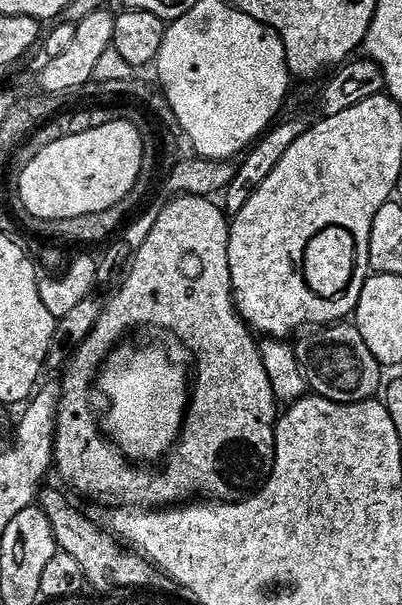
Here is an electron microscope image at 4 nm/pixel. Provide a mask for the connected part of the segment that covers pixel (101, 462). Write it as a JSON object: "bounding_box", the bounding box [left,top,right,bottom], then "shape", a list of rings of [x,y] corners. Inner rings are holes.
{"bounding_box":[51,193,277,507],"shape":[[[180,193],[167,200],[171,201],[159,205],[159,214],[152,230],[145,236],[141,247],[137,247],[130,257],[115,289],[117,291],[110,294],[92,329],[71,350],[65,362],[62,370],[63,381],[61,380],[62,396],[55,404],[55,435],[51,452],[53,469],[54,472],[59,472],[59,477],[65,484],[72,485],[79,493],[120,497],[123,500],[120,502],[134,503],[139,507],[179,503],[192,495],[202,495],[212,501],[240,501],[263,484],[275,458],[277,402],[273,383],[269,383],[269,375],[265,375],[256,334],[235,310],[227,250],[229,221],[224,210],[216,202],[215,206],[210,196]],[[138,325],[172,329],[191,348],[191,353],[195,356],[195,375],[193,371],[182,430],[178,440],[165,454],[165,460],[154,467],[128,460],[104,436],[98,424],[91,425],[88,429],[79,429],[79,425],[87,421],[87,388],[90,385],[92,388],[112,348],[119,345],[127,337],[126,333]]]}

